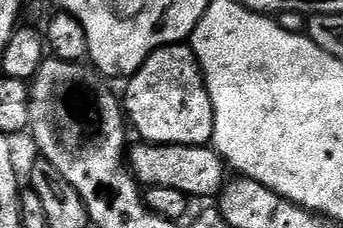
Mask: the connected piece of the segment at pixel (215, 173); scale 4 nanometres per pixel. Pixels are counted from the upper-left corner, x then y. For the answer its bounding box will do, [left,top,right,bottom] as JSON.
[126,142,226,198]

